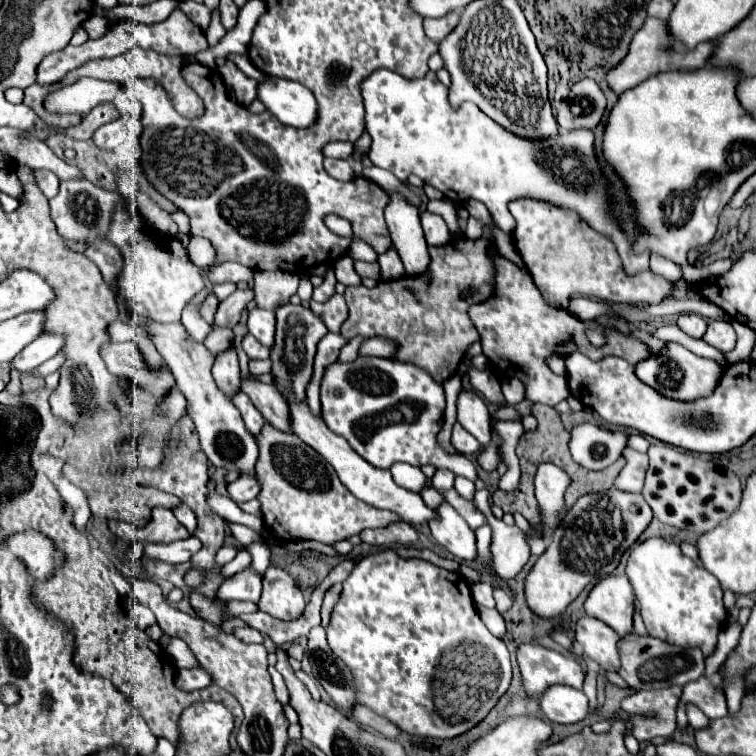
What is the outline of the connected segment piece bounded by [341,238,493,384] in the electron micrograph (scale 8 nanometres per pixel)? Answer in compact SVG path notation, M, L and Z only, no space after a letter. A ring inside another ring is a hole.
M459 238L459 250L455 252L453 246L431 250L431 264L425 274L403 276L401 280L379 280L375 288L349 286L345 290L349 318L341 326L341 336L345 340L355 336L389 336L389 340L397 344L393 360L415 364L427 370L439 384L443 384L449 376L455 374L467 346L479 340L479 334L467 316L467 308L487 300L493 294L493 262L487 256L489 244L491 240L487 238ZM415 292L421 292L425 300L419 300ZM423 308L439 312L445 324L441 332L431 332L423 326Z

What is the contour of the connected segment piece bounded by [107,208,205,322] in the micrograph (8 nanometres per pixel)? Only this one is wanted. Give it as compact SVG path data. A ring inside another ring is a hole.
M119 208L113 216L107 236L125 256L125 270L117 280L119 294L125 296L129 302L143 306L157 322L179 322L183 308L191 302L195 294L203 290L203 276L189 260L175 258L167 248L153 246L147 240L147 234L149 232L145 232L141 220L127 208ZM119 212L125 218L119 218Z

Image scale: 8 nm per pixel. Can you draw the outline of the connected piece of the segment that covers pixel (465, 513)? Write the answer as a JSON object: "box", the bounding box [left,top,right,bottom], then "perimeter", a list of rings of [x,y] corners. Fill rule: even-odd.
{"box":[443,490,487,530],"perimeter":[[[445,490],[443,496],[445,496],[445,500],[459,512],[459,516],[469,524],[471,530],[477,530],[477,528],[481,528],[483,524],[487,524],[485,516],[475,508],[475,504],[469,502],[469,500],[465,500],[465,498],[461,498],[455,490]]]}

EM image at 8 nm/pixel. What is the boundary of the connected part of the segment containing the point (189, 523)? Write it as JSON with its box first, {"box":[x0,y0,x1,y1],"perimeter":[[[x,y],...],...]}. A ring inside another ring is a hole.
{"box":[173,504,195,534],"perimeter":[[[179,504],[173,512],[175,512],[177,520],[179,520],[187,530],[189,530],[189,534],[193,534],[193,532],[195,532],[195,514],[189,510],[189,506]]]}

